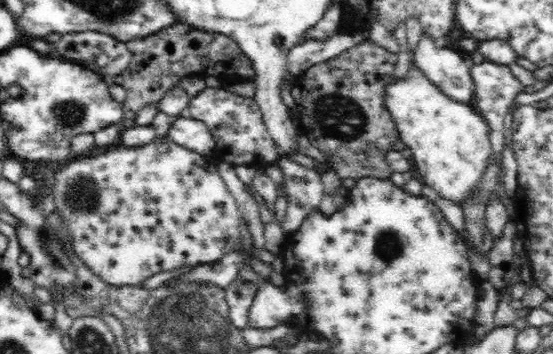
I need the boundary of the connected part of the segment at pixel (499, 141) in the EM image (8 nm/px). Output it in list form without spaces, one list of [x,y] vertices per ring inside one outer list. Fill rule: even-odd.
[[[490,60],[483,62],[482,64],[473,64],[471,67],[471,78],[475,87],[475,99],[477,99],[478,113],[482,114],[486,118],[487,125],[490,126],[490,140],[493,145],[493,157],[497,159],[499,168],[501,167],[501,152],[505,147],[505,115],[511,107],[511,103],[515,101],[517,95],[526,92],[525,85],[522,85],[514,76],[509,66],[499,65],[493,63]]]

